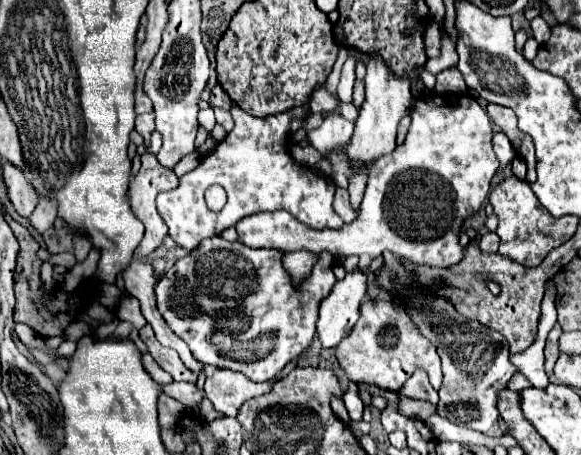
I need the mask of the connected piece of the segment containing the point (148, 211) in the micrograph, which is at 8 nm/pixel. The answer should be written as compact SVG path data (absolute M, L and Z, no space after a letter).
M144 154L144 156L142 156L142 166L140 166L138 174L130 180L130 188L128 188L130 206L132 206L134 214L142 220L142 224L144 224L144 228L146 228L142 242L140 242L138 248L136 248L136 256L148 256L150 252L154 252L154 250L160 246L162 238L168 234L168 232L166 232L166 222L162 222L162 216L160 216L158 210L156 210L156 196L158 196L160 192L172 190L172 188L176 188L176 186L178 186L178 176L174 174L174 170L168 170L168 168L160 166L160 162L156 160L154 154Z

